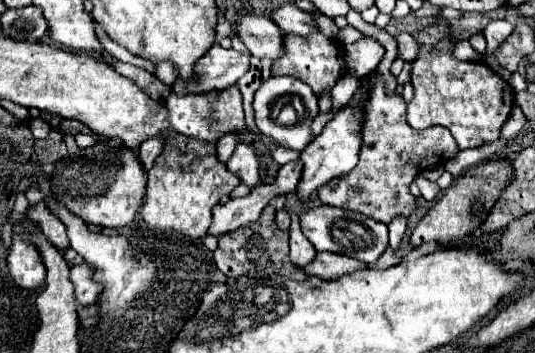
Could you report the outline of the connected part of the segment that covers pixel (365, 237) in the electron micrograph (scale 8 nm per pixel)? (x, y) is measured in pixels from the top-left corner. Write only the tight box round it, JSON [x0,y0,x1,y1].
[300,205,388,263]

